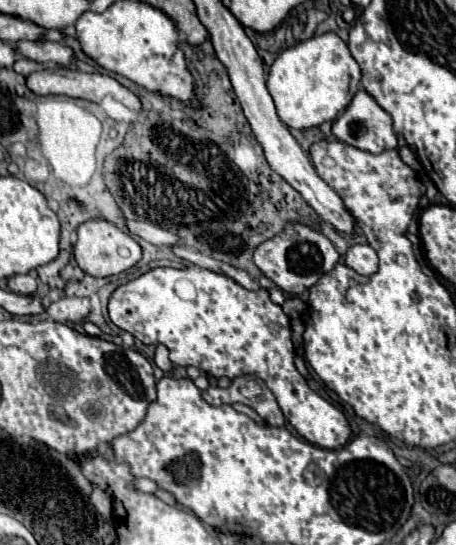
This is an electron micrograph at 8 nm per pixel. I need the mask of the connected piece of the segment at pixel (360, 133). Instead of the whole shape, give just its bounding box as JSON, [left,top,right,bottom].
[333,90,397,154]

